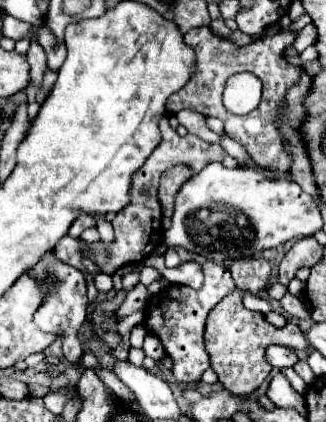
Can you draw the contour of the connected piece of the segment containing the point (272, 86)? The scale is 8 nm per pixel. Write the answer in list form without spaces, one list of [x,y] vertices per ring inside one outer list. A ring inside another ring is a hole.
[[[210,27],[190,29],[184,35],[184,41],[196,51],[196,71],[180,91],[168,97],[166,111],[178,113],[182,109],[192,109],[206,117],[222,119],[226,125],[226,135],[242,143],[258,167],[270,169],[274,173],[288,173],[292,165],[292,153],[288,151],[288,141],[282,139],[276,123],[286,109],[286,91],[292,85],[296,85],[302,75],[302,69],[296,65],[290,65],[284,57],[284,49],[296,41],[296,35],[298,31],[280,31],[274,37],[262,37],[250,45],[238,47],[232,41],[224,37],[220,39],[218,35],[214,35]],[[242,71],[254,73],[262,81],[264,91],[262,91],[262,101],[254,111],[250,111],[248,115],[234,115],[234,113],[228,113],[226,107],[222,105],[222,91],[224,91],[226,79],[232,73],[242,73]]]

